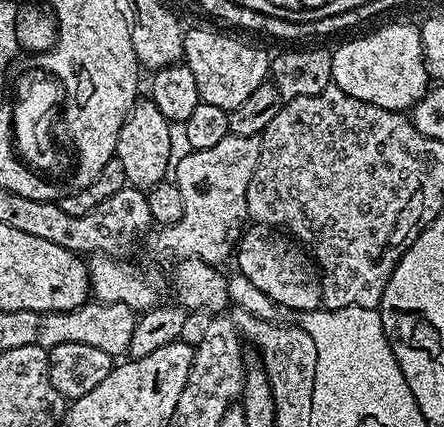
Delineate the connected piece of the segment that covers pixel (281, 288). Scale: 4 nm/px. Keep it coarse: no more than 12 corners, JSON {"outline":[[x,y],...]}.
{"outline":[[274,227],[239,236],[243,263],[280,308],[320,310],[310,254]]}

